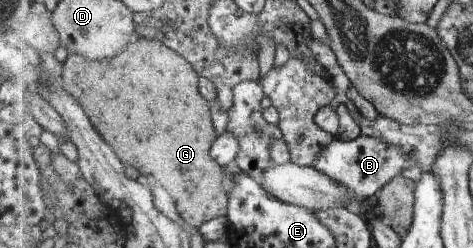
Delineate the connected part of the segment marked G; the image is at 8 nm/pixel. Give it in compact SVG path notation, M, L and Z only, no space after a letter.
M138 39L122 55L110 61L86 59L84 65L82 55L70 55L70 59L66 61L63 81L66 81L63 83L66 91L76 97L78 103L82 103L90 117L90 123L104 142L112 147L122 164L136 169L153 182L158 182L173 198L175 209L184 220L185 226L190 225L200 230L208 221L228 217L230 195L226 181L227 171L211 156L211 147L218 135L214 131L215 125L212 124L210 102L202 97L198 89L200 75L185 56L164 41Z

